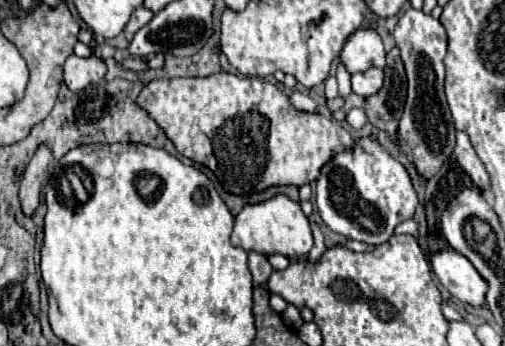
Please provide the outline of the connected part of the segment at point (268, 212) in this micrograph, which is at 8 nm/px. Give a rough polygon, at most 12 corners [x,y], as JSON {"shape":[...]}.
{"shape":[[285,195],[245,205],[231,243],[261,255],[307,257],[311,225]]}

